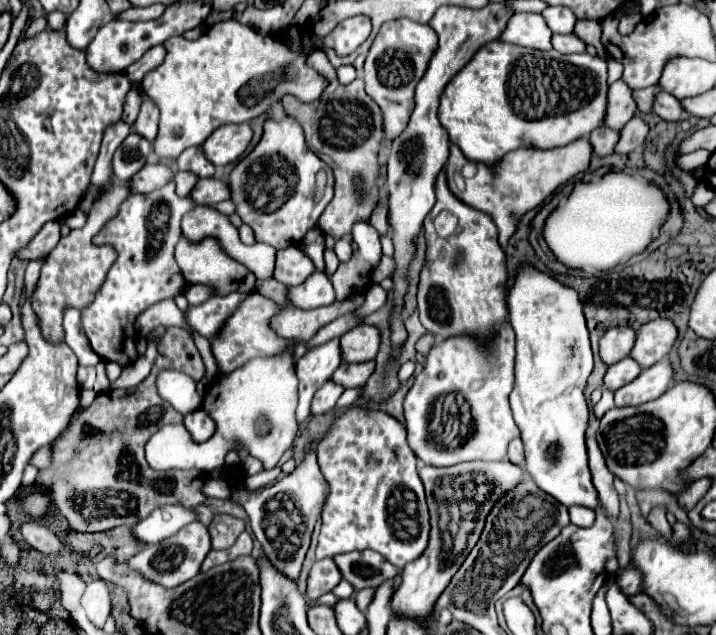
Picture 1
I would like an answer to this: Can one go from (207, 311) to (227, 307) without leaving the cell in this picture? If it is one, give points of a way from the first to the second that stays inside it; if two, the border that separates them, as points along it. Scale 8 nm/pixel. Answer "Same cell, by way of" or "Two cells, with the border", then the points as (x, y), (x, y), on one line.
Same cell, by way of (219, 300)

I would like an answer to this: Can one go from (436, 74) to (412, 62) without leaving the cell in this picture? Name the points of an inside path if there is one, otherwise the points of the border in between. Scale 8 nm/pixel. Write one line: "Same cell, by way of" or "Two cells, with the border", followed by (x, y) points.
Two cells, with the border (391, 141), (400, 136), (406, 129), (415, 108), (415, 89), (424, 77), (429, 61), (437, 50), (437, 34), (429, 24)

